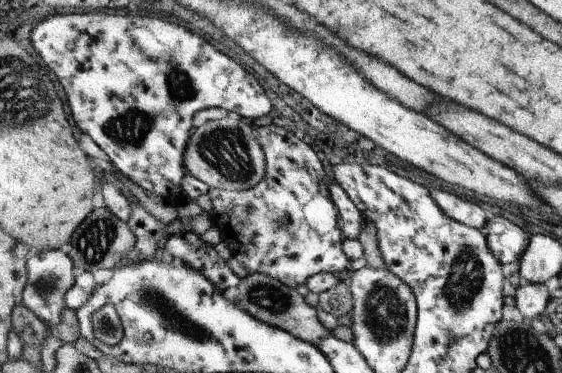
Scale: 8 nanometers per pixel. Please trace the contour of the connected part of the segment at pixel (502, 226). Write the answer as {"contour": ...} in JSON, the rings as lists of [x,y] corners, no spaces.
{"contour":[[[497,216],[487,221],[482,231],[488,237],[489,248],[502,264],[518,262],[529,247],[530,236],[504,217]]]}

